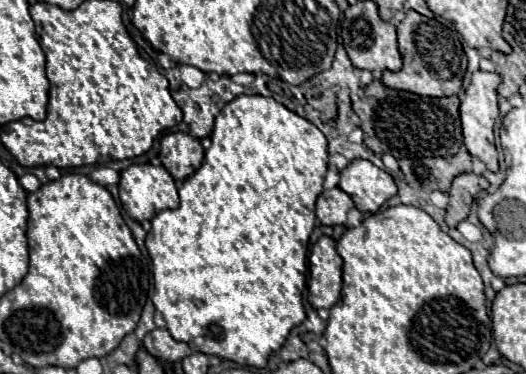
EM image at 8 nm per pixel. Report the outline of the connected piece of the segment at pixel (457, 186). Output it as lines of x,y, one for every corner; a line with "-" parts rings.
473,172
455,176
451,190
449,190
449,206
445,212
445,222
451,228
455,228
461,220
465,220
475,196
487,188
489,188
489,182
483,176
477,176

